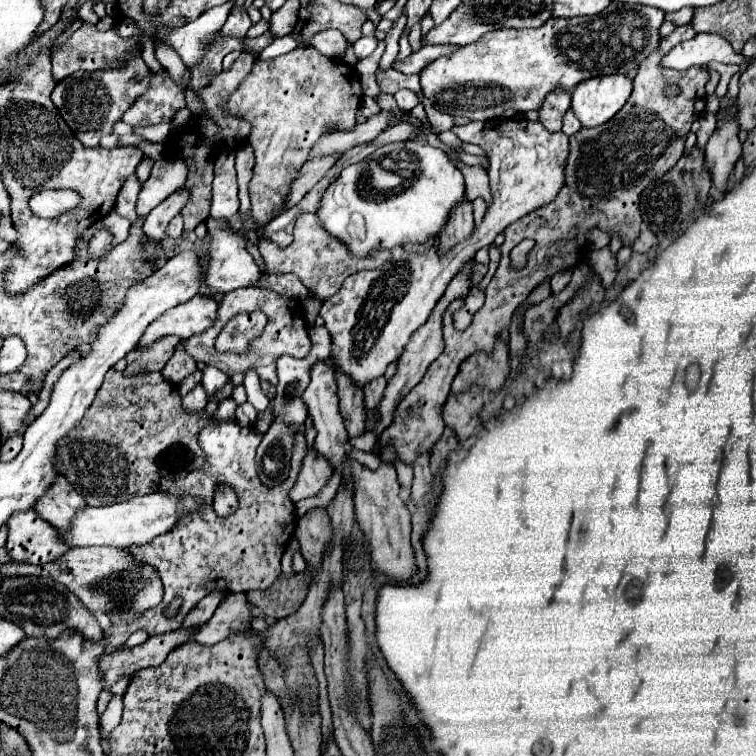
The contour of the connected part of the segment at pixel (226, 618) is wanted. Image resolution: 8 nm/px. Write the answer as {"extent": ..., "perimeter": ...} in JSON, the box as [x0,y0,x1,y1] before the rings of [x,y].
{"extent":[195,592,253,646],"perimeter":[[[245,592],[227,594],[225,600],[215,610],[213,618],[207,624],[203,624],[203,628],[197,632],[195,640],[205,646],[217,644],[225,640],[229,634],[235,634],[237,628],[251,628],[249,624],[251,618],[253,614],[249,608],[247,594]]]}

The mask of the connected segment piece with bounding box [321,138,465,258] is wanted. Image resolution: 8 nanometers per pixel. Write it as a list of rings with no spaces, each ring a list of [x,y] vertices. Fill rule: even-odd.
[[[415,138],[383,146],[375,152],[375,156],[369,156],[367,160],[347,166],[341,176],[325,190],[321,202],[321,226],[335,240],[341,240],[355,258],[367,258],[375,250],[391,250],[395,246],[425,244],[429,240],[437,240],[451,216],[451,210],[465,198],[465,178],[459,168],[447,158],[447,154],[439,148],[429,146],[425,140],[421,142]],[[395,150],[405,150],[409,162],[415,162],[411,164],[411,182],[397,196],[377,198],[371,194],[371,186],[367,182],[361,182],[363,176],[367,176],[367,160],[381,160]]]

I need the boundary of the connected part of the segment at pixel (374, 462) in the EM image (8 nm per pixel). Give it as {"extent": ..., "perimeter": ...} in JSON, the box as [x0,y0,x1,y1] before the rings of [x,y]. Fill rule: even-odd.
{"extent":[350,448,382,470],"perimeter":[[[356,448],[351,451],[350,456],[371,470],[376,470],[382,464],[378,454],[367,453]]]}

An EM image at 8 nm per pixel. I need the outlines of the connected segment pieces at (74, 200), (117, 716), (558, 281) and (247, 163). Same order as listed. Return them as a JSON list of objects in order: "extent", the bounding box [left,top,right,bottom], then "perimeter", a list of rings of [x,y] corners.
[{"extent":[30,190,82,218],"perimeter":[[[41,190],[30,198],[32,212],[42,218],[53,218],[72,211],[82,201],[73,190]]]},{"extent":[99,696,123,753],"perimeter":[[[113,696],[107,710],[105,710],[105,714],[99,720],[100,742],[105,753],[109,753],[109,743],[106,738],[111,733],[111,730],[121,722],[121,710],[123,710],[121,696]]]},{"extent":[551,270,571,294],"perimeter":[[[571,270],[569,272],[557,272],[553,278],[551,278],[551,292],[553,294],[559,294],[571,280]]]},{"extent":[235,146,253,216],"perimeter":[[[251,146],[245,148],[239,148],[237,150],[237,160],[235,160],[235,168],[237,168],[237,180],[239,180],[239,200],[241,200],[241,206],[239,206],[239,214],[241,216],[247,216],[249,214],[249,194],[247,194],[247,184],[251,180],[251,168],[253,168],[253,150]]]}]

